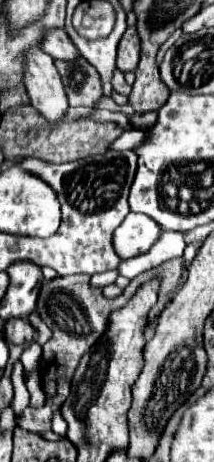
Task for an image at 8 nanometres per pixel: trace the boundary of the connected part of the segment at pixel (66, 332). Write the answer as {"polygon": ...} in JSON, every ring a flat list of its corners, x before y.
{"polygon":[[174,259,174,261,166,261,164,265,150,269,142,275,138,275,125,288,118,299,104,299,102,289,100,287,92,287,90,285,90,275,68,275,68,277,56,277,52,281,46,281,40,287,38,293,38,315,42,317,42,321,52,329,52,339,44,345,42,349,42,365,40,365,40,377,42,377,42,389,46,393,46,407,42,409,26,409,22,413,22,417,18,419,18,425,28,429,28,431,36,431,36,433,44,433,50,431,50,419,52,419,52,411,56,407,60,407,64,403,64,399,68,397,70,391,70,381,72,381,72,373,80,361,80,357,94,345,94,341,104,333,106,329,106,319,114,309,120,309,130,297,138,290,138,285,142,285,144,281,148,281,150,277,158,275,162,279,162,287,160,287,160,299,158,305,150,311,150,319,154,317,156,311,160,311,166,303,168,297,172,297,176,293,176,289,182,283,182,275,184,275,184,263,182,259]]}

